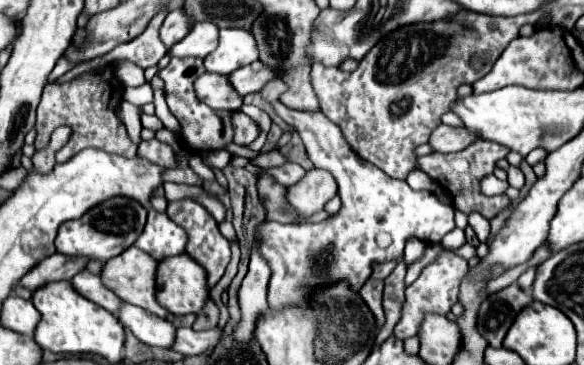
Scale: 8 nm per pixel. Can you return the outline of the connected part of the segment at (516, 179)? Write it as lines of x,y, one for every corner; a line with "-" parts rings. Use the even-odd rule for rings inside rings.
509,166
507,168
507,174
509,174
509,184
513,186
513,188
523,188
523,184
525,184
525,176
523,176
523,172
517,168
517,166

